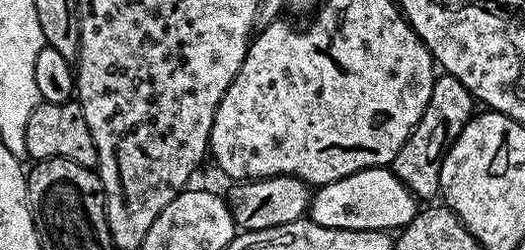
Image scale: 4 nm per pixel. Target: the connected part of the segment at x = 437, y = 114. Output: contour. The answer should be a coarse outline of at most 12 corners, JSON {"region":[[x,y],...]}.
{"region":[[437,77],[390,167],[417,199],[440,194],[444,158],[473,118],[462,80]]}

